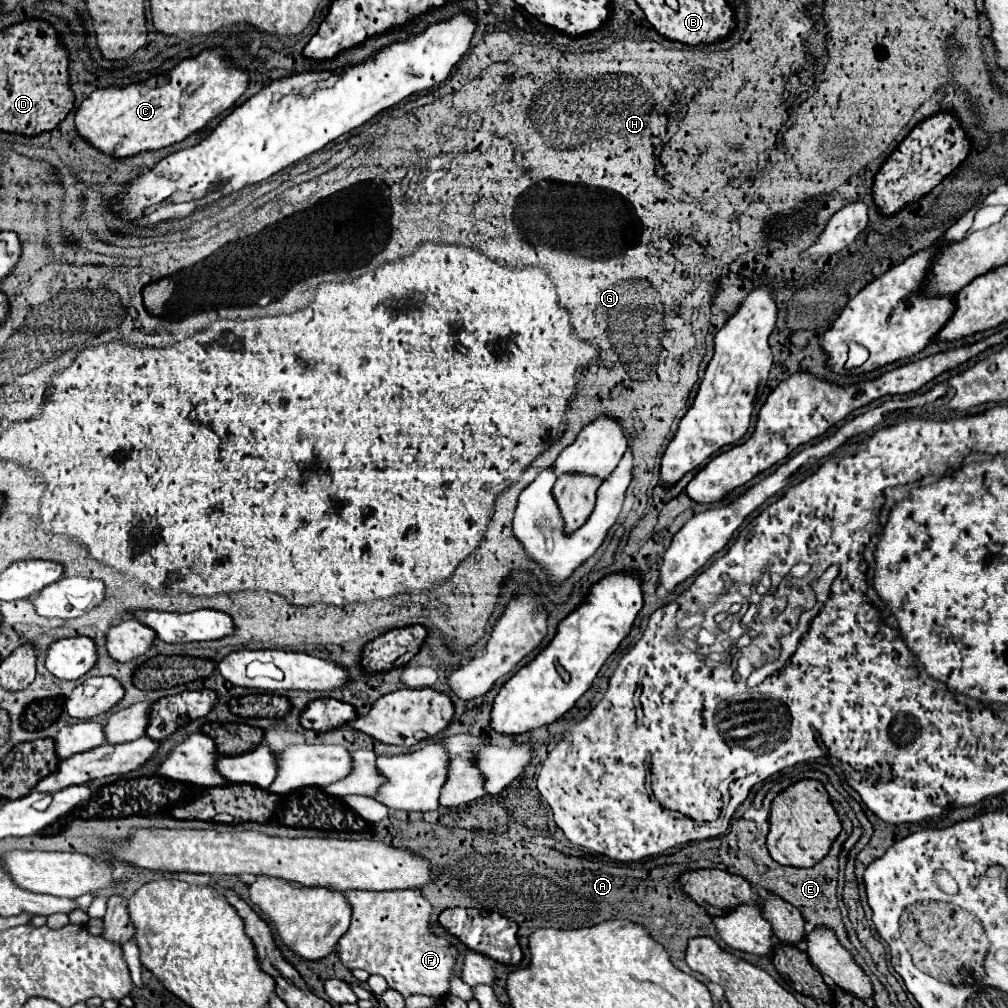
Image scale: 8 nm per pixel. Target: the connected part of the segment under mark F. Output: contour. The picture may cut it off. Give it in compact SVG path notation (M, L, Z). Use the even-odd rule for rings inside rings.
M399 889L399 891L349 891L345 893L347 903L351 905L351 925L345 935L341 935L337 943L337 955L347 969L363 969L371 975L385 977L387 985L399 991L403 997L409 995L443 995L449 989L449 979L453 977L453 963L457 951L445 939L435 937L429 931L429 915L431 905L417 893L415 889Z

